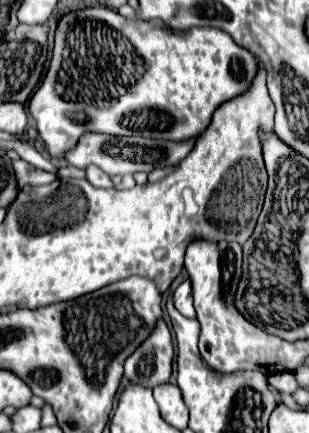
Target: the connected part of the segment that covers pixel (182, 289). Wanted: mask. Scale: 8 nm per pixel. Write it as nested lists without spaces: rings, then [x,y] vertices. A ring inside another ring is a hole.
[[[184,280],[184,282],[176,288],[172,300],[174,300],[176,310],[178,310],[182,316],[196,318],[196,310],[194,310],[194,304],[192,304],[192,286],[190,286],[190,280]]]

